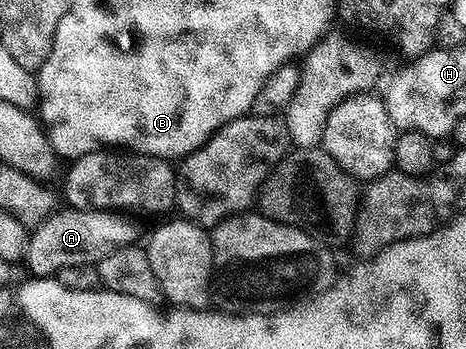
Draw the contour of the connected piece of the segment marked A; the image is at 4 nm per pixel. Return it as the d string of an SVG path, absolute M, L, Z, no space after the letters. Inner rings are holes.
M68 206L54 211L43 223L32 229L27 240L23 264L29 267L28 275L33 278L53 278L63 266L72 264L96 265L117 248L134 243L133 228L128 219L107 210L84 210Z

